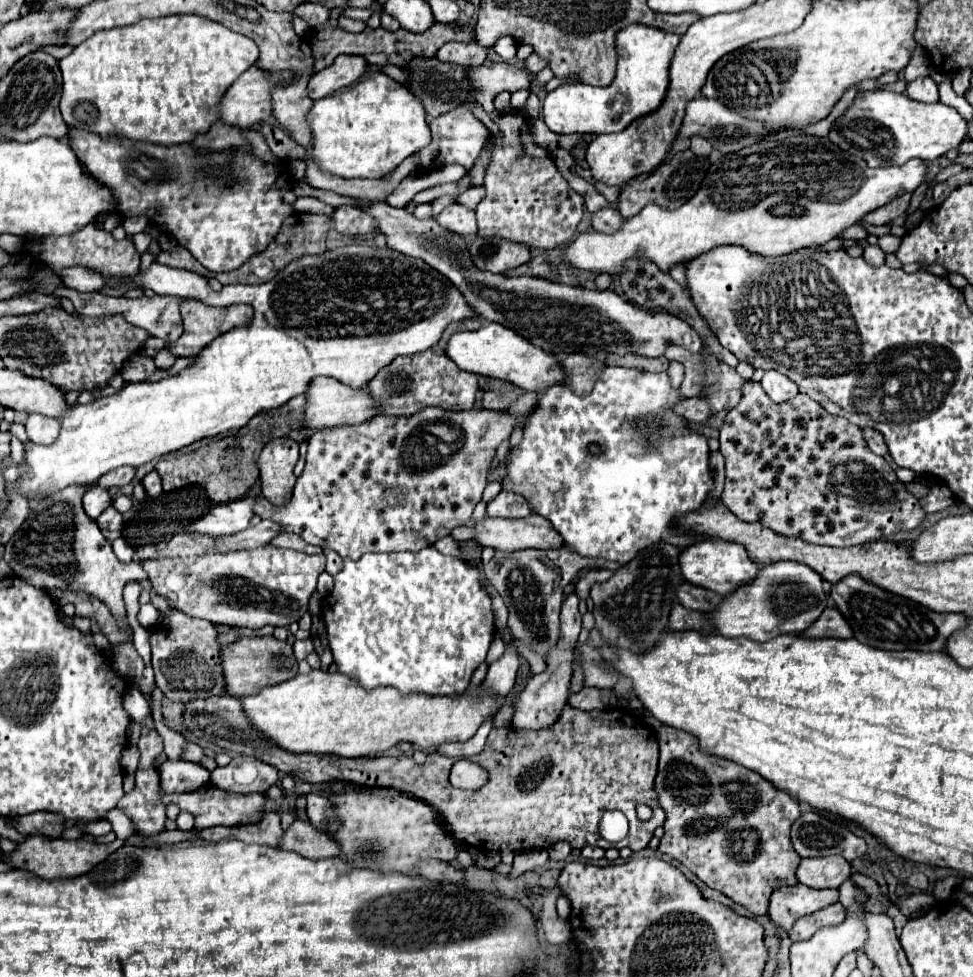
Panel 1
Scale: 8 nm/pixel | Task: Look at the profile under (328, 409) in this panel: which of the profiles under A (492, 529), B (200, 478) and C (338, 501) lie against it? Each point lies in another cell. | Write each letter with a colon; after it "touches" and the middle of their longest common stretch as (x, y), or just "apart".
A: apart
B: touches (303, 410)
C: touches (346, 425)

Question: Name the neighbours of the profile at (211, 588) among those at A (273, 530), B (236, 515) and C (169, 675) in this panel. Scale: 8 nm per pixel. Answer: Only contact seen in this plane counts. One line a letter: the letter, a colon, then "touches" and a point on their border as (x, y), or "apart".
A: touches (239, 549)
B: touches (203, 534)
C: touches (192, 616)

